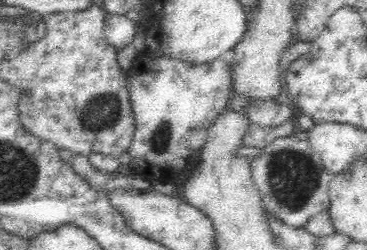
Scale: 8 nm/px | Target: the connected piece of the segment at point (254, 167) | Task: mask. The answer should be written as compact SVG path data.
M297 129L289 136L265 143L256 156L248 158L247 170L260 194L261 206L294 227L304 227L311 216L329 207L329 184L333 173L312 150L307 132Z

